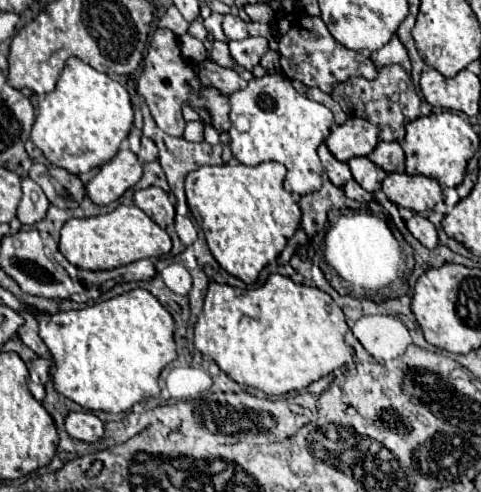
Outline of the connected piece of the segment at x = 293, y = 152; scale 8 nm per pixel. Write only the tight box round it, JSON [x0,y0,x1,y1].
[229,75,333,195]

